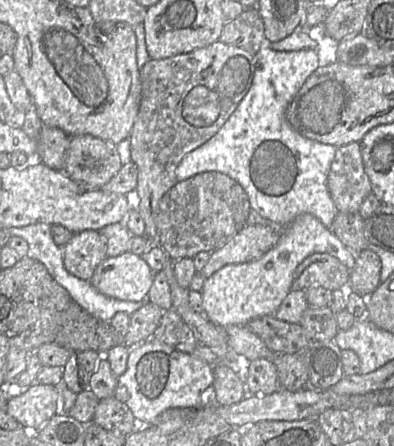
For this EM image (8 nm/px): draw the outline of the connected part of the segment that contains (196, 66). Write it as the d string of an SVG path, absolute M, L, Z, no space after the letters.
M220 40L189 53L166 59L150 59L140 69L141 103L130 134L131 157L138 169L133 208L145 222L145 236L157 242L155 217L159 202L176 183L176 169L185 155L210 140L229 119L252 86L256 72L255 53Z

